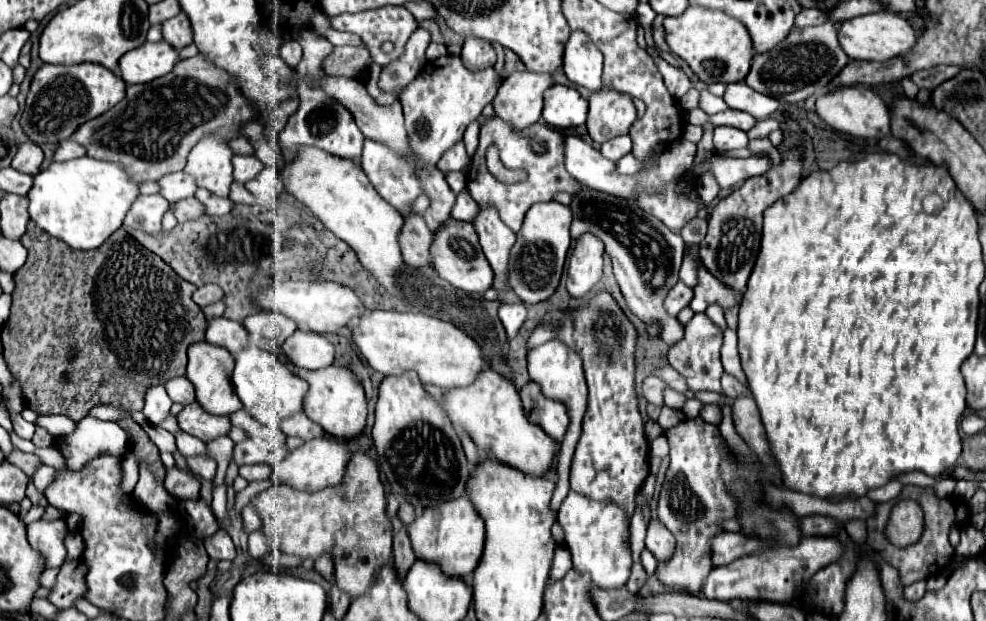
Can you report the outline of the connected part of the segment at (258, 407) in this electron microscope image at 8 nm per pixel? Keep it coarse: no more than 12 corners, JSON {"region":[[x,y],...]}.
{"region":[[234,354],[232,382],[262,424],[302,412],[308,384],[274,354]]}

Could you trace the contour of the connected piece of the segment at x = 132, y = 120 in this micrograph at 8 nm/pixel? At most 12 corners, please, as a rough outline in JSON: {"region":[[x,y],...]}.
{"region":[[198,54],[82,124],[74,142],[142,184],[252,116]]}

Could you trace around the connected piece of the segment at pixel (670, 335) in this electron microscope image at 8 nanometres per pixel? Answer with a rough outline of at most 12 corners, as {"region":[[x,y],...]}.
{"region":[[586,186],[572,238],[592,232],[630,310],[674,346],[664,310],[684,240],[636,202]]}

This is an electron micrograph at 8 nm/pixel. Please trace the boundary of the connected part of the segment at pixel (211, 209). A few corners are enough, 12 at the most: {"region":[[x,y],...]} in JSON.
{"region":[[206,188],[196,198],[206,206],[208,216],[226,216],[234,202],[212,194]]}

